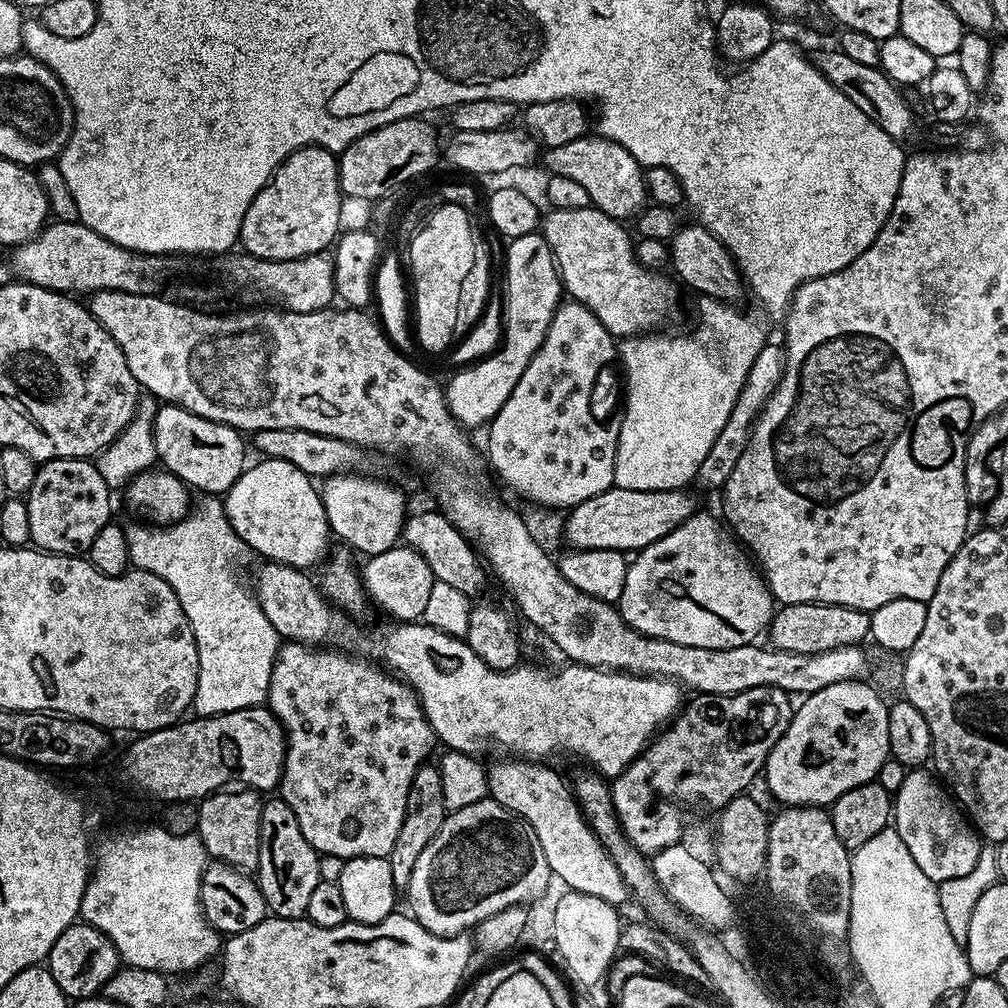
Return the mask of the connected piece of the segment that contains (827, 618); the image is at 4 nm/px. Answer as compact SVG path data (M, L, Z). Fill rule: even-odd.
M786 604L773 615L770 625L772 632L771 647L781 648L787 652L798 654L818 654L834 650L835 648L846 648L851 644L859 645L860 640L868 640L872 631L872 618L869 613L851 608L850 606L838 606L837 604Z

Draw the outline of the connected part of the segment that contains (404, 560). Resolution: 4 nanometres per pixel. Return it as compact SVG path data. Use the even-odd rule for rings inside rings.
M405 544L392 547L383 554L369 557L362 566L361 580L368 598L378 604L398 622L419 621L430 600L430 590L435 580L433 571L417 551ZM365 564L365 565L364 565Z

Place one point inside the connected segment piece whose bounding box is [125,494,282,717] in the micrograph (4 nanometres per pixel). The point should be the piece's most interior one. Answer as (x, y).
(201, 557)

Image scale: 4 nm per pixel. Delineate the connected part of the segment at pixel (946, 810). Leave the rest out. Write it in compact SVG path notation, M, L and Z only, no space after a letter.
M927 767L905 771L902 786L894 794L894 827L902 842L906 842L914 862L918 862L918 867L921 868L922 874L926 874L926 878L937 882L962 878L962 874L974 870L974 862L978 862L982 847L981 837L966 819L955 799L946 791L945 785Z

